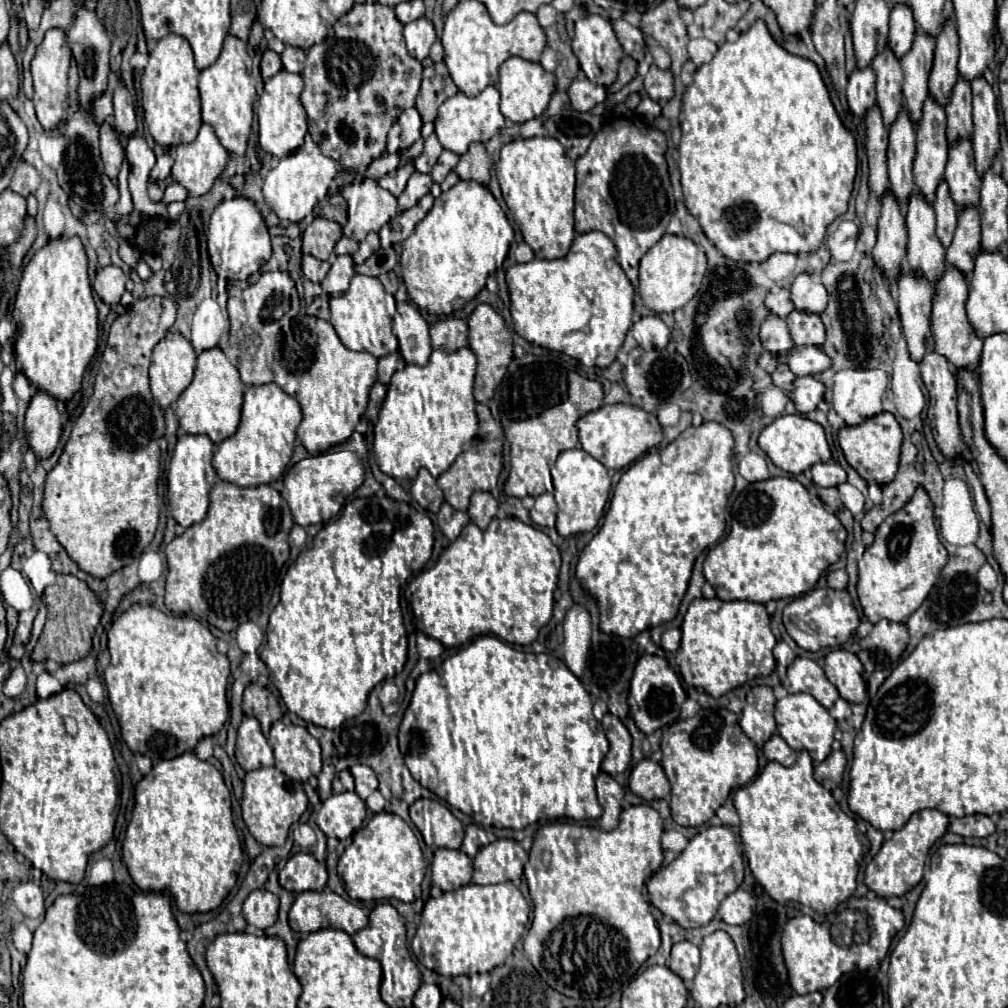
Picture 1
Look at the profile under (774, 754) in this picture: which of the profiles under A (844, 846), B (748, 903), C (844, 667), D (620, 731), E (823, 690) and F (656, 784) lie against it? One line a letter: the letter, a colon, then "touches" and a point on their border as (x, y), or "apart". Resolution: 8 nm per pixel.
A: touches (783, 764)
B: apart
C: apart
D: apart
E: apart
F: apart

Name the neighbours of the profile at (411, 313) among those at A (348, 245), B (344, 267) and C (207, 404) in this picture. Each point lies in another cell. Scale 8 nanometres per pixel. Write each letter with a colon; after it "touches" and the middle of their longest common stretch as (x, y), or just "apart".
A: apart
B: apart
C: apart

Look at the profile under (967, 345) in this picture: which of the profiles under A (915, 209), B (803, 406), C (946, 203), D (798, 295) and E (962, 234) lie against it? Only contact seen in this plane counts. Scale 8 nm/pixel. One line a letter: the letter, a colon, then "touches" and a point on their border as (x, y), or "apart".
A: touches (941, 274)
B: apart
C: apart
D: apart
E: touches (958, 268)

